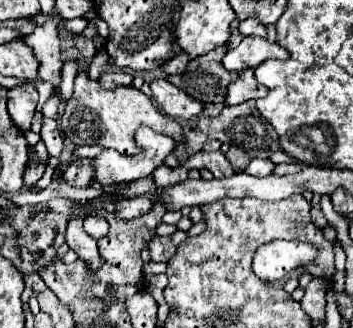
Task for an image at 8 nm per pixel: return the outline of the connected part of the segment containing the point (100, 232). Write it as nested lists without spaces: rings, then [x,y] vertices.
[[[89,215],[89,217],[85,219],[85,231],[87,231],[93,239],[99,239],[99,237],[105,237],[105,235],[107,235],[109,223],[107,223],[103,217]]]

